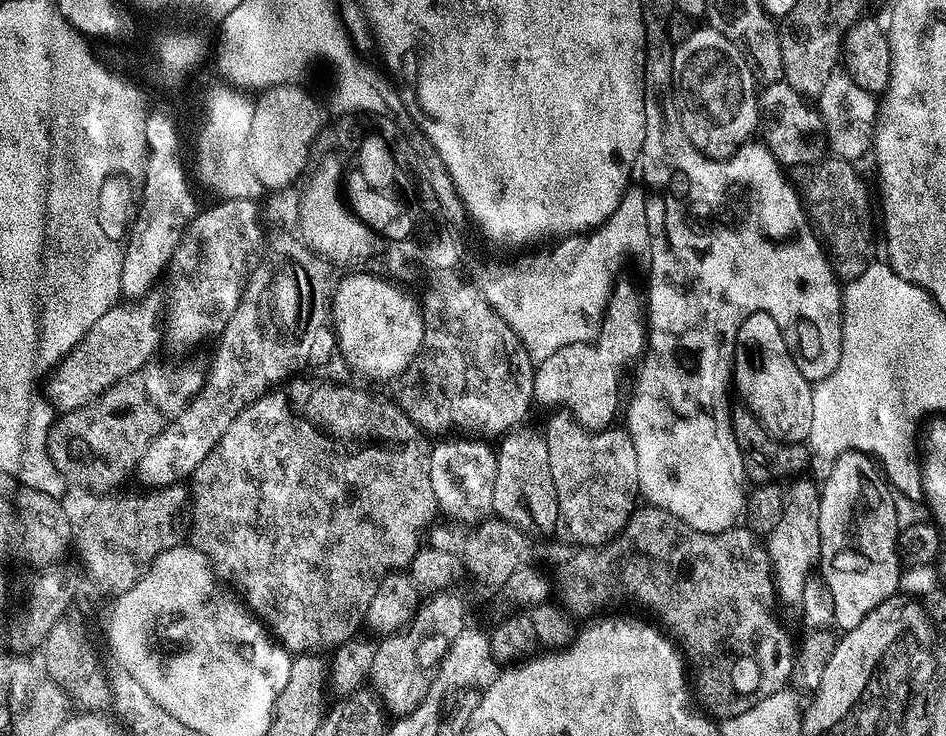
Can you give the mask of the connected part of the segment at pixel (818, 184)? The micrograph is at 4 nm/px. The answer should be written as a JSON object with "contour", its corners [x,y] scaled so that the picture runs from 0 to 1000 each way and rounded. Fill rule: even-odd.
{"contour":[[[887,215],[874,216],[868,226],[862,227],[858,240],[848,250],[848,270],[854,296],[863,311],[875,353],[885,376],[895,383],[907,378],[920,356],[918,341],[922,332],[922,277],[918,273],[918,258],[909,246],[902,224]]]}

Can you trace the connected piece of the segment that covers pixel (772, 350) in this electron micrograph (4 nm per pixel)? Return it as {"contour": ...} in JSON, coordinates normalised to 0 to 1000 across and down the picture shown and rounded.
{"contour":[[[802,424],[801,427],[793,427],[793,432],[789,432],[789,438],[784,438],[784,443],[782,444],[780,452],[780,467],[784,474],[792,473],[795,478],[800,478],[803,482],[803,489],[782,489],[782,486],[775,488],[774,492],[774,508],[773,515],[776,518],[776,527],[778,522],[778,533],[783,538],[785,548],[789,550],[791,558],[796,560],[799,565],[799,571],[803,575],[804,579],[808,580],[808,586],[812,588],[813,592],[816,594],[817,599],[823,601],[826,603],[850,603],[853,599],[854,591],[856,590],[856,568],[860,563],[860,546],[858,545],[858,530],[859,523],[849,508],[849,504],[844,499],[842,489],[842,500],[841,500],[841,489],[839,485],[833,480],[833,467],[829,463],[829,457],[825,452],[825,440],[820,436],[821,431],[819,428],[813,427],[811,424]]]}

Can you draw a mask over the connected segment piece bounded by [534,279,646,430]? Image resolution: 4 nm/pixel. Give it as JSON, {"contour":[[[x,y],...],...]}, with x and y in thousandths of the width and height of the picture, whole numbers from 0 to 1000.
{"contour":[[[652,379],[646,391],[646,395],[643,398],[643,412],[636,425],[636,433],[632,440],[633,450],[629,452],[628,465],[623,465],[621,467],[604,467],[603,470],[595,473],[594,476],[590,476],[590,481],[584,481],[581,486],[577,489],[570,490],[566,496],[567,512],[564,514],[564,530],[567,531],[566,542],[568,545],[571,543],[575,549],[588,549],[584,552],[591,552],[593,556],[603,557],[605,564],[608,565],[609,572],[616,579],[616,582],[623,584],[633,584],[636,582],[642,582],[644,577],[648,575],[647,571],[651,565],[651,558],[656,558],[658,554],[658,543],[655,549],[655,515],[660,511],[660,504],[663,503],[664,499],[671,496],[673,493],[674,486],[680,485],[683,477],[683,408],[679,401],[678,393],[677,397],[672,393],[672,386],[668,380],[655,380]]]}

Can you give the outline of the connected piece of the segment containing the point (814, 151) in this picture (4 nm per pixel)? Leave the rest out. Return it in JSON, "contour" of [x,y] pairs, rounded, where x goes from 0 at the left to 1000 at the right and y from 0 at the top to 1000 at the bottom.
{"contour":[[[823,109],[817,114],[807,115],[801,130],[803,143],[802,183],[805,194],[818,209],[820,219],[830,230],[852,228],[857,230],[866,224],[876,211],[877,202],[871,167],[867,159],[866,145],[858,147],[855,137],[839,117]]]}

